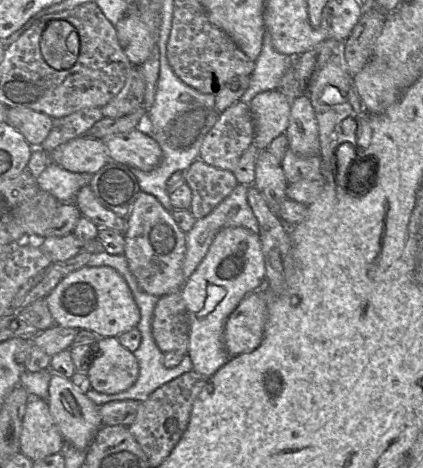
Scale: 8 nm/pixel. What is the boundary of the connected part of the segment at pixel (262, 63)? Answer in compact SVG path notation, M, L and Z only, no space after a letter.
M265 30L261 52L255 61L248 88L240 101L249 104L258 93L276 90L282 76L293 66L295 58L276 51L270 34Z

